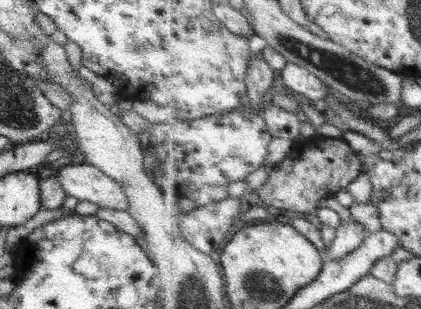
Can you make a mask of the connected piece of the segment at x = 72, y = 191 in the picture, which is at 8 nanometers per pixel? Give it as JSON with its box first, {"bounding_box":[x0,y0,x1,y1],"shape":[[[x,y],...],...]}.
{"bounding_box":[56,162,128,210],"shape":[[[84,162],[62,166],[58,169],[56,180],[66,196],[80,202],[88,201],[99,209],[127,210],[128,202],[120,185],[95,166]]]}

